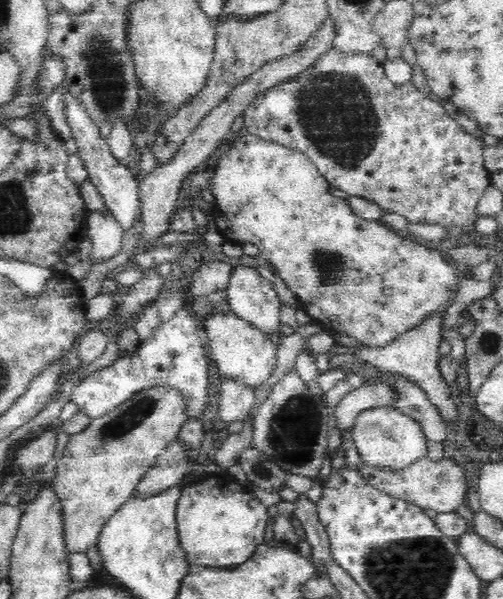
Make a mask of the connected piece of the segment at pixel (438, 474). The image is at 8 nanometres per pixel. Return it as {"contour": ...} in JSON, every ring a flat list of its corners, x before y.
{"contour":[[428,455,421,456,405,468,383,468,362,461,360,469,369,484,388,492,391,496,401,497,423,509,430,508,437,513,457,511,473,488,473,485,469,485,465,470,452,457,445,458,444,455,439,460,432,460]]}

